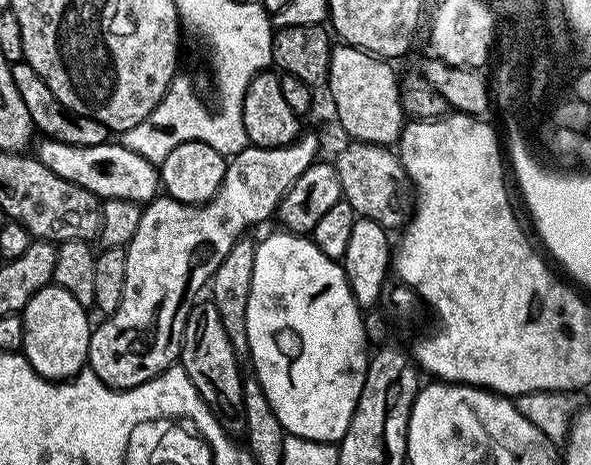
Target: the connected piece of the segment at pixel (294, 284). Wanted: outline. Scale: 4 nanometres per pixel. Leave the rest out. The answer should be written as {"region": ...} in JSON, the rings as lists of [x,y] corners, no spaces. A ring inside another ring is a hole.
{"region":[[[291,232],[272,234],[257,245],[254,256],[254,280],[250,284],[250,304],[246,304],[246,336],[249,340],[250,363],[254,377],[262,384],[274,416],[282,424],[285,435],[311,442],[339,444],[350,428],[366,368],[370,343],[364,335],[364,314],[352,295],[337,259],[327,258],[311,237]]]}

